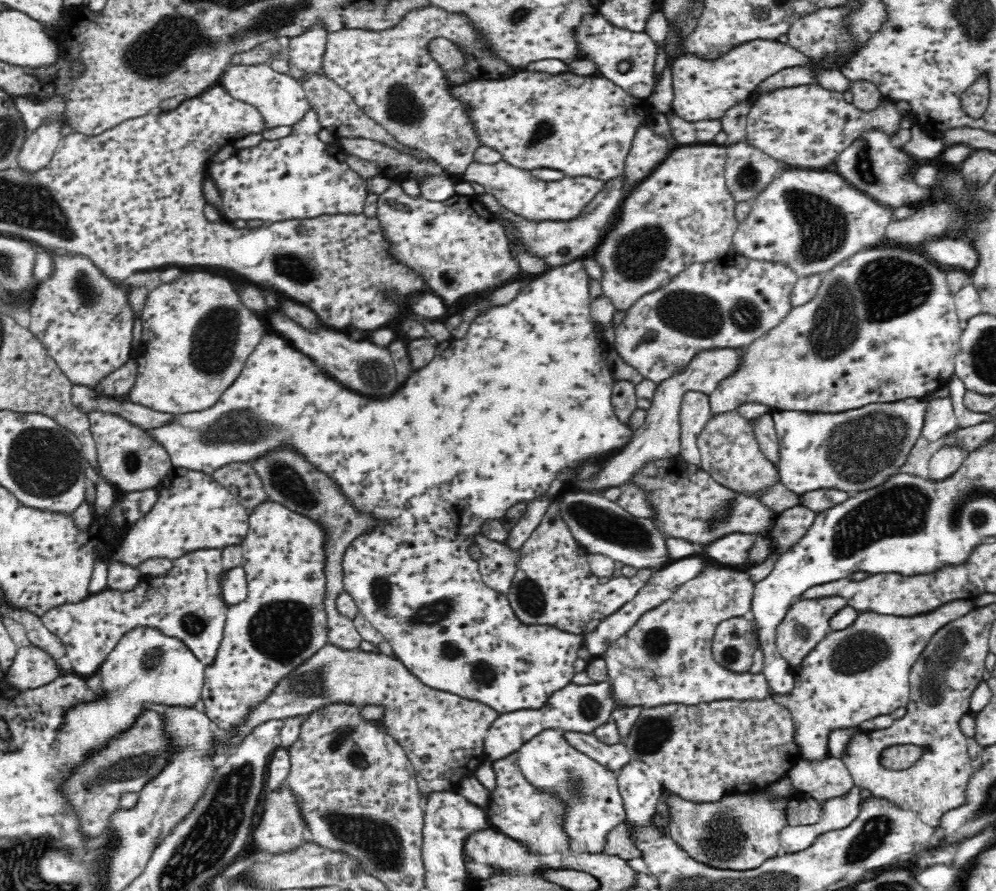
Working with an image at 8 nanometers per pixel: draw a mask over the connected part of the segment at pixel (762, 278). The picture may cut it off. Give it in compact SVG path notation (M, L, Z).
M724 255L706 264L692 264L662 288L645 294L627 310L624 323L616 328L614 346L618 355L633 366L643 378L658 384L662 379L685 367L701 350L747 347L755 338L782 322L793 307L791 294L800 276L782 262L751 261L739 255Z

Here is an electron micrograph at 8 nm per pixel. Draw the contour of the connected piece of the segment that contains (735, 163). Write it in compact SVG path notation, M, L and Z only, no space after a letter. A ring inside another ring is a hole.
M745 140L726 145L725 185L736 202L752 200L778 170L778 160Z

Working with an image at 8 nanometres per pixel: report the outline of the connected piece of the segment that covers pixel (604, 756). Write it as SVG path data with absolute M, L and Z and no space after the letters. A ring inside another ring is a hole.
M565 731L565 737L576 749L610 770L620 770L631 761L630 753L623 742L604 743L591 733Z

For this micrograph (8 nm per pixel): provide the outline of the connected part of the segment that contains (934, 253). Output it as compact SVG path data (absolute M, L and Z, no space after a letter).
M938 237L938 240L931 238L926 244L926 252L941 268L952 266L968 274L971 274L980 262L978 251L968 240L958 242L958 240L942 240L941 237Z

